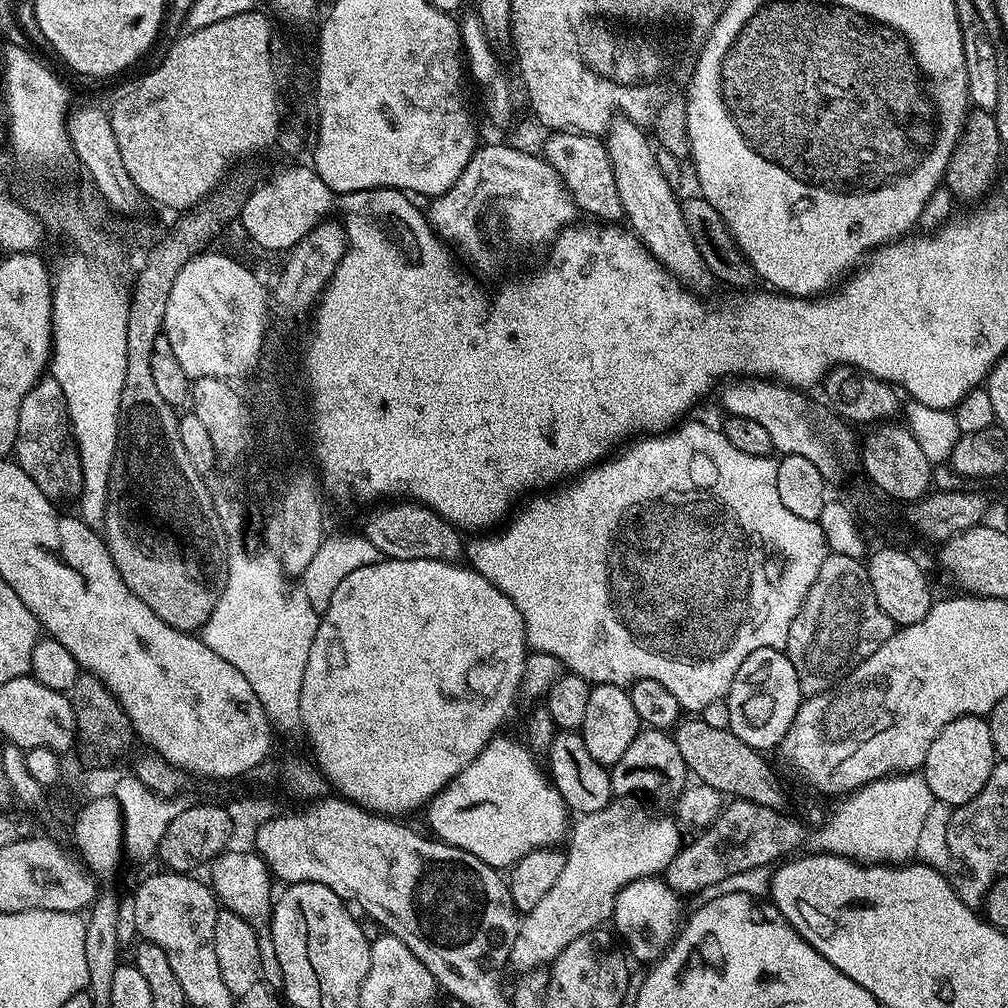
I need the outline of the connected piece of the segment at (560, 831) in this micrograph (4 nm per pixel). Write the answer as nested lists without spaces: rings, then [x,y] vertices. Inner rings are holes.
[[[497,734],[466,766],[426,805],[431,835],[445,844],[466,850],[474,858],[482,858],[490,867],[505,870],[519,865],[526,854],[538,848],[552,848],[565,839],[570,832],[570,809],[562,794],[554,787],[545,769],[536,765],[537,757],[530,751],[527,743],[511,740],[505,734]]]

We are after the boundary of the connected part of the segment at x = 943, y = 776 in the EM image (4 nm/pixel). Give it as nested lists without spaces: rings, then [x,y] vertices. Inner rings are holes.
[[[963,716],[947,724],[930,742],[922,775],[930,786],[933,800],[941,800],[953,806],[970,802],[986,786],[994,766],[998,762],[996,747],[990,734],[990,726],[983,716]]]

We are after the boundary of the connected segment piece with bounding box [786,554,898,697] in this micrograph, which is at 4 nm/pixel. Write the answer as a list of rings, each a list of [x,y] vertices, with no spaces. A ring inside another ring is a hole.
[[[829,554],[794,622],[790,622],[786,651],[798,674],[801,693],[805,697],[817,696],[836,687],[863,660],[870,658],[897,627],[890,614],[878,606],[867,567],[852,557]]]

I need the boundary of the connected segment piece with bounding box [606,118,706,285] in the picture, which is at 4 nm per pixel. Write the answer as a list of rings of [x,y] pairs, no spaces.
[[[616,118],[608,126],[606,143],[627,227],[644,241],[656,261],[673,276],[689,285],[702,283],[706,277],[704,259],[698,254],[698,246],[694,246],[694,238],[690,238],[686,218],[680,209],[681,197],[670,188],[658,166],[657,149],[649,133],[633,120]]]

